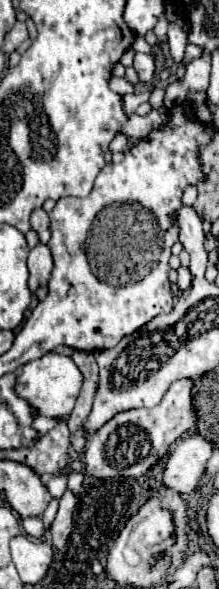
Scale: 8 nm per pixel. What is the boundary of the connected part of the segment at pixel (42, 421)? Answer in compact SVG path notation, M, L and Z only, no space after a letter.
M38 416L36 420L34 420L34 428L38 430L38 434L46 434L46 432L50 432L56 424L58 424L60 420L56 420L56 418L48 418L48 416Z

